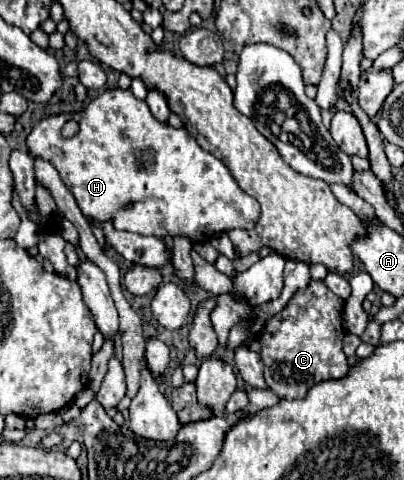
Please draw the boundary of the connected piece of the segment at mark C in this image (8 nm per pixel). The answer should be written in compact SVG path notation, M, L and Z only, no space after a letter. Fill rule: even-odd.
M312 280L312 284L304 290L298 292L282 312L274 314L270 320L266 320L262 332L260 332L260 344L262 344L262 362L264 362L264 378L268 388L278 394L280 398L286 400L296 400L304 398L306 392L326 380L340 380L348 376L350 364L346 354L342 352L342 338L344 338L344 326L342 326L342 308L344 300L336 296L332 290L322 280Z

